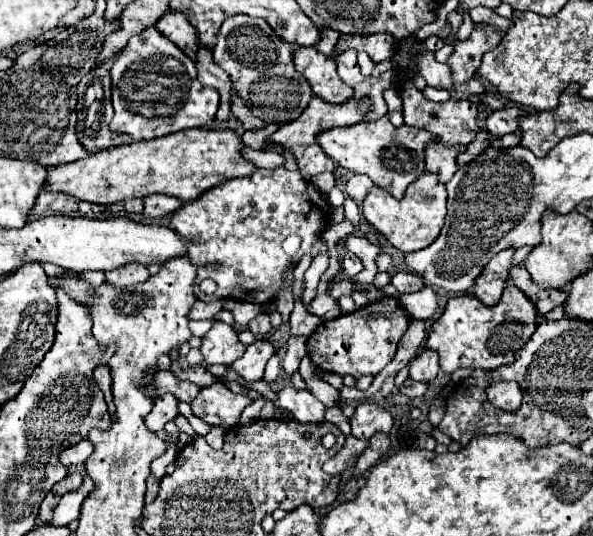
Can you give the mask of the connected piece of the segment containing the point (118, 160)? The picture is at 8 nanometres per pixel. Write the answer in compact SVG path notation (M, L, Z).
M187 129L153 141L95 151L81 161L47 167L45 189L99 205L113 205L131 197L143 199L155 193L193 201L205 191L229 179L251 175L257 169L241 157L241 147L241 139L231 129Z

